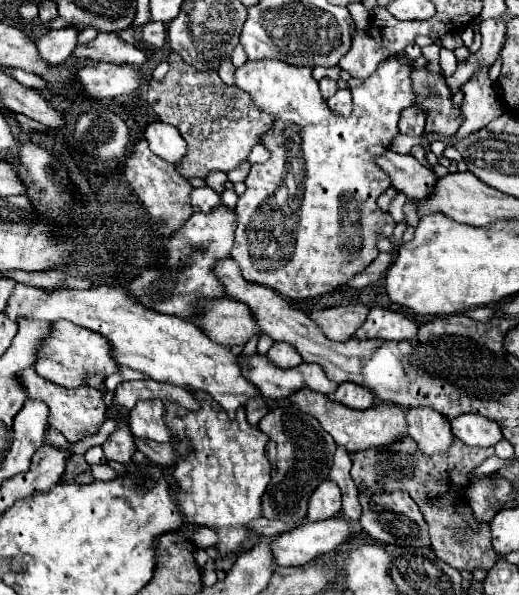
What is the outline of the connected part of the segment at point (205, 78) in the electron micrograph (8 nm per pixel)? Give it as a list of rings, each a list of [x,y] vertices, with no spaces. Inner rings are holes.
[[[174,52],[168,56],[168,66],[170,66],[170,70],[162,82],[150,80],[148,104],[152,106],[152,110],[158,114],[158,118],[162,122],[176,126],[180,130],[182,138],[186,140],[188,152],[176,164],[176,170],[184,178],[206,178],[210,172],[216,172],[216,170],[220,170],[220,172],[234,170],[242,160],[246,160],[252,146],[260,142],[258,136],[262,136],[262,132],[266,132],[266,124],[270,124],[270,116],[262,116],[262,112],[258,112],[258,108],[254,108],[254,104],[250,104],[250,96],[246,96],[244,90],[224,84],[216,72],[198,72],[198,70],[190,68]]]

